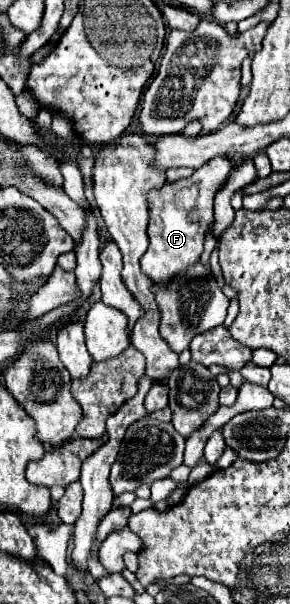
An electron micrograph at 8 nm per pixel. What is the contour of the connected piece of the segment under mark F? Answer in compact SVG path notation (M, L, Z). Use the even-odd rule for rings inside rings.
M216 156L202 168L194 170L194 174L186 180L176 180L172 184L164 184L160 190L148 192L150 202L150 224L148 238L150 248L142 256L142 272L156 284L168 286L170 280L188 268L192 268L202 254L206 230L212 224L212 202L214 194L224 186L228 174L232 172L232 160L228 156Z

